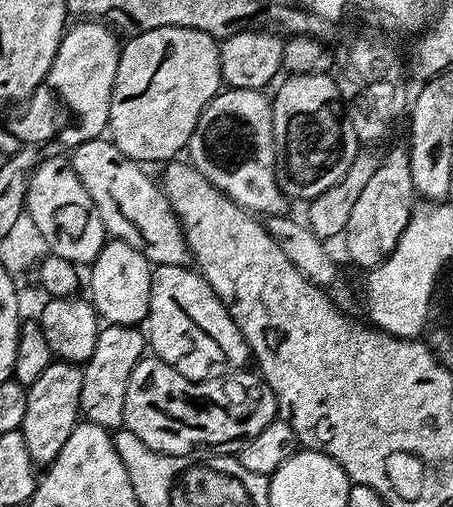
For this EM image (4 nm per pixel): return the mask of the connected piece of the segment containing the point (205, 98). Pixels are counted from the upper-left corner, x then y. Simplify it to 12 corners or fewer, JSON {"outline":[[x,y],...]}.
{"outline":[[219,40],[121,44],[109,138],[143,165],[187,150],[223,90]]}

